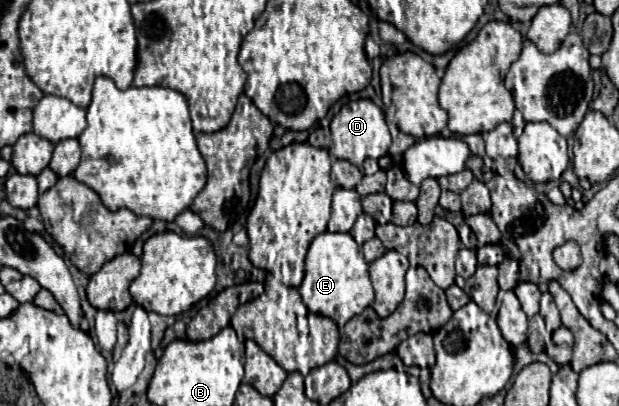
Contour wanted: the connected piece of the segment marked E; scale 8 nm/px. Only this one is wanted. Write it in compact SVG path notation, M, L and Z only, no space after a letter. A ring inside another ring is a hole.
M350 233L318 235L306 255L306 273L300 285L300 295L310 313L324 315L344 327L354 315L362 313L374 301L374 289L368 277L368 263Z

